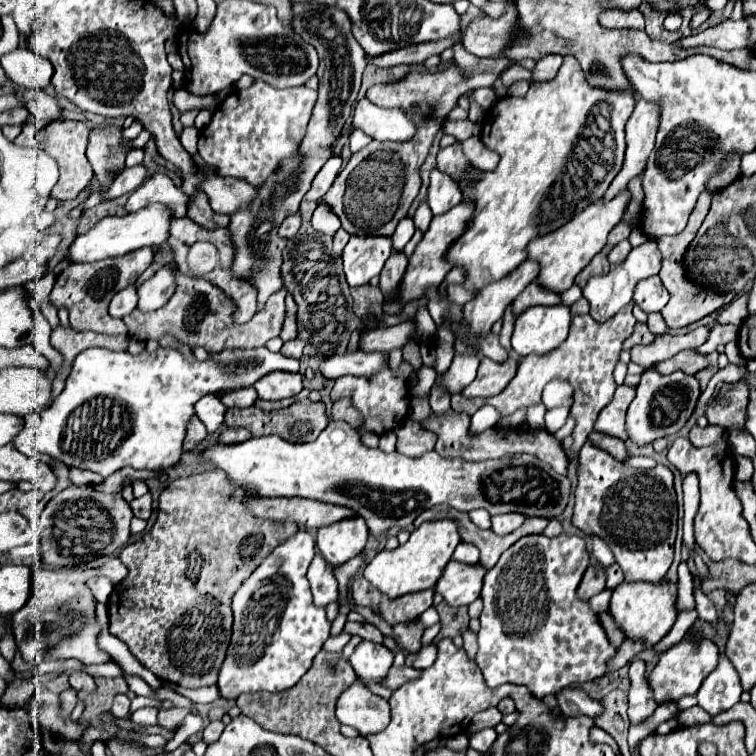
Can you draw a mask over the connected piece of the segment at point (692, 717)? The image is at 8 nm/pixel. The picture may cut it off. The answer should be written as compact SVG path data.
M694 706L694 708L688 708L680 712L678 728L690 728L690 726L696 726L696 724L706 724L710 720L712 720L712 716L706 710L702 710L700 706Z

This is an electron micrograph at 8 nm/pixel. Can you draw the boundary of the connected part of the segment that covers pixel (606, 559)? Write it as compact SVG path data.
M594 536L592 538L592 554L594 554L594 558L602 564L602 566L612 566L616 560L614 560L614 554L608 550L608 546L604 546L600 540L598 540L598 536Z

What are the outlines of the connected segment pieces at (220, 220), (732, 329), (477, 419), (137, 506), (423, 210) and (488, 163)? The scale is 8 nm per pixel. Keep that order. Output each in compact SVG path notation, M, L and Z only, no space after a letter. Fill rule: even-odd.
M196 194L194 202L190 204L188 218L194 220L198 226L208 228L208 230L214 230L214 228L226 228L228 222L230 222L230 216L212 212L212 208L208 206L208 200L206 200L202 194Z
M716 324L714 330L710 332L708 340L698 348L698 352L706 356L706 354L710 354L712 350L716 350L720 344L728 344L728 342L736 340L736 336L738 336L738 326L734 326L734 324L728 324L728 326Z
M482 406L474 416L472 416L472 424L470 424L470 432L482 432L486 428L496 426L500 420L498 410L494 410L492 406Z
M144 494L142 498L136 498L130 502L130 508L132 508L132 514L136 518L142 518L142 520L148 520L150 514L152 514L152 496L150 494Z
M424 200L424 202L418 206L416 214L414 214L414 228L424 234L426 228L430 226L430 220L432 220L432 212L430 212L430 208L428 208L428 202Z
M468 138L462 142L462 146L464 146L464 154L472 166L476 166L480 170L494 170L496 168L496 164L500 160L498 154L488 150L480 138Z

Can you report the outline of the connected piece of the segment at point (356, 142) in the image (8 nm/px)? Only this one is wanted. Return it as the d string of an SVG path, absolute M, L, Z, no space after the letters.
M354 130L352 136L350 136L350 150L352 152L358 152L360 148L364 148L370 142L372 142L372 138L368 134L364 134L362 130Z

